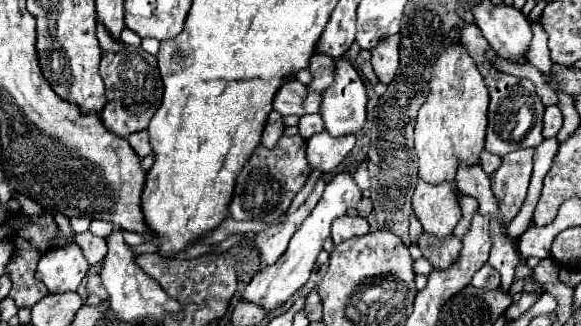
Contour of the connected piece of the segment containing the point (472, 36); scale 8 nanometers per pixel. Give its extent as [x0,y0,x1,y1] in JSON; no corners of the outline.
[462,24,544,156]

